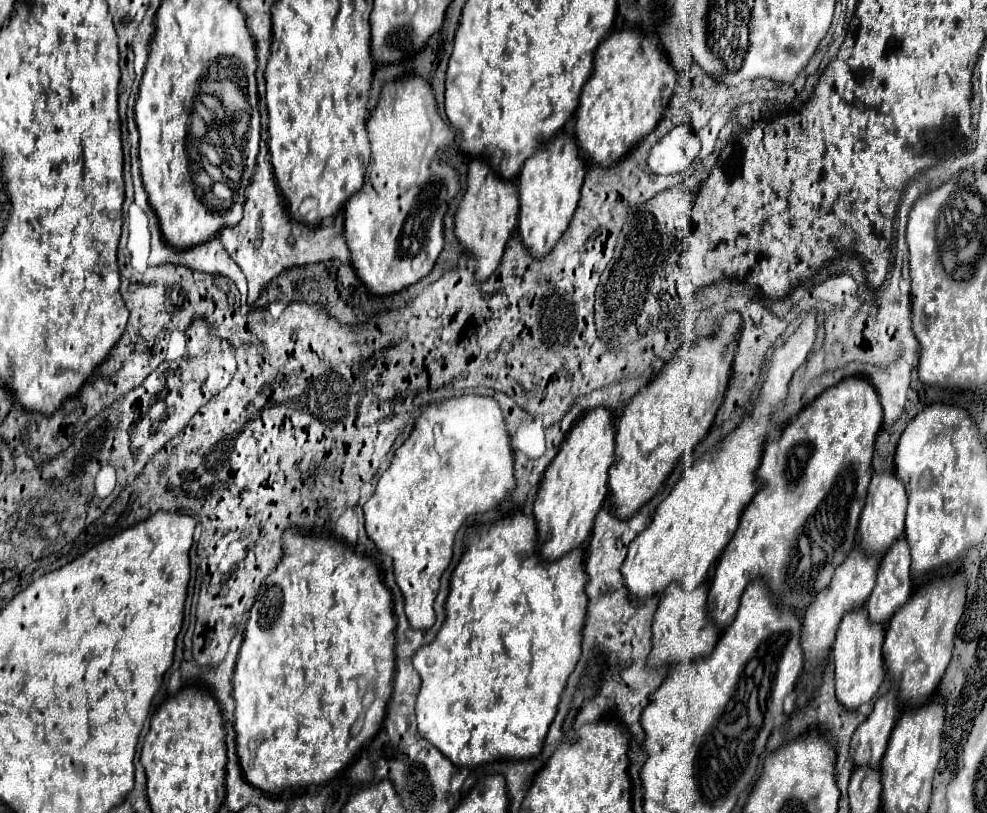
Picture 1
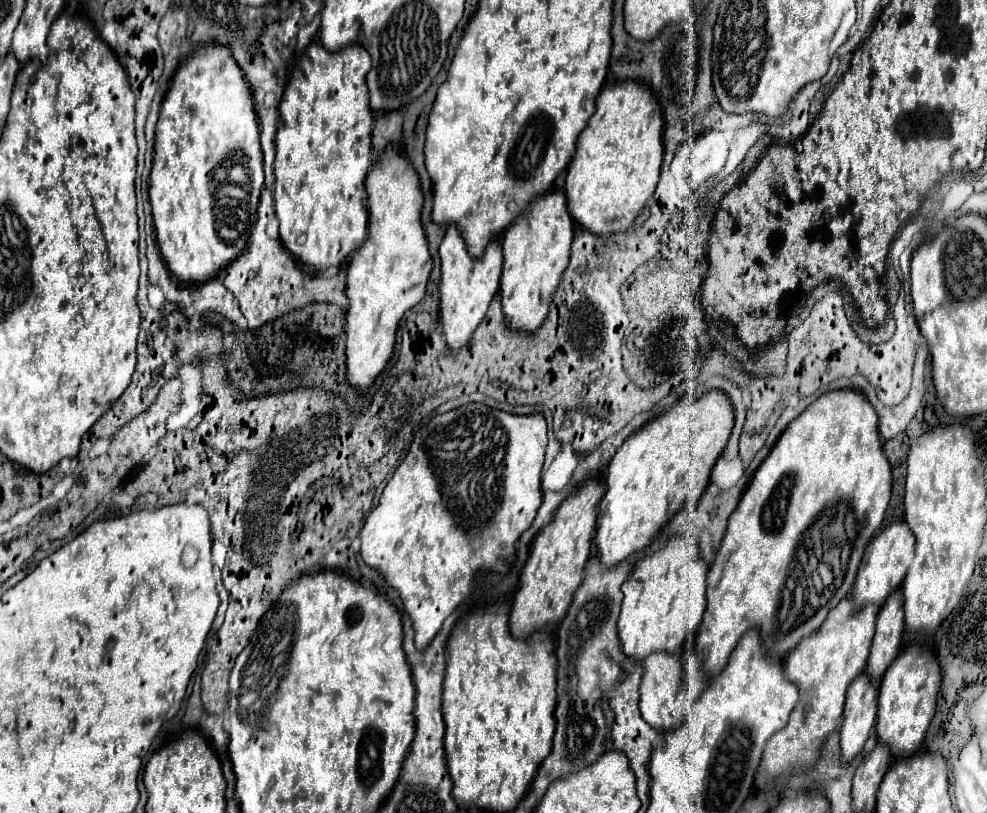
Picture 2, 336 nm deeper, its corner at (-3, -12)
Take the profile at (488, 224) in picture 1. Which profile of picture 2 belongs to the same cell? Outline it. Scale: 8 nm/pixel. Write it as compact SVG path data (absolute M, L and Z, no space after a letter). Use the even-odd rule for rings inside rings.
M452 225L446 229L446 235L440 243L440 259L442 259L442 277L440 277L440 325L442 335L450 351L468 345L474 329L482 323L490 301L498 293L500 275L502 275L502 249L496 241L486 247L484 257L472 259L468 255L466 243L462 235Z

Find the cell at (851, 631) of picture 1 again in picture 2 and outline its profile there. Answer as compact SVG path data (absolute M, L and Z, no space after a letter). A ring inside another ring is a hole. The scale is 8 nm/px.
M858 675L846 693L844 723L840 729L842 765L846 767L864 747L876 721L878 685L868 675Z

